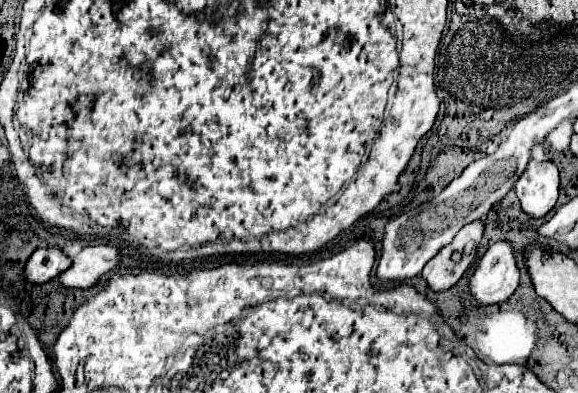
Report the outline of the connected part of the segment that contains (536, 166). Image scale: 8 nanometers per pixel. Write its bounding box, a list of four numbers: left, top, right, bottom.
[515,161,559,217]

